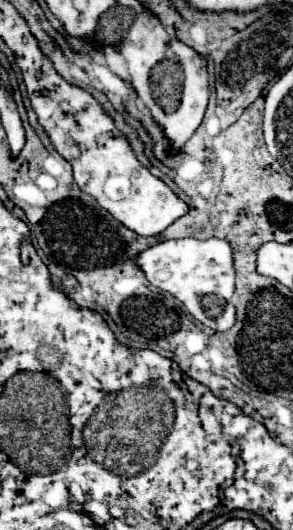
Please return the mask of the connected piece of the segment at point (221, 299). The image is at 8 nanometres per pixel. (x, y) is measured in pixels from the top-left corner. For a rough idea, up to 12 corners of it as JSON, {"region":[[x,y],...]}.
{"region":[[220,238],[168,240],[134,262],[198,322],[232,328],[234,268]]}

